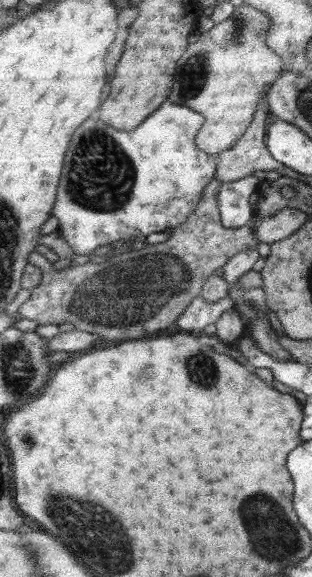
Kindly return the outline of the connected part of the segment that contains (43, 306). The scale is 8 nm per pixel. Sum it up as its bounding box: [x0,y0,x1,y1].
[16,192,257,340]

